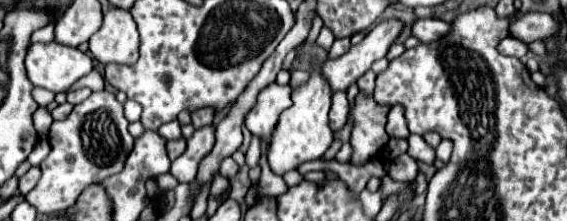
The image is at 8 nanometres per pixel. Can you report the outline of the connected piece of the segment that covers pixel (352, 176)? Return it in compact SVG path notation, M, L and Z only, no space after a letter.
M317 159L317 161L307 161L307 163L299 165L297 171L301 175L305 175L309 171L323 171L323 169L335 171L343 183L349 183L349 191L355 195L359 195L365 189L369 177L373 177L373 175L383 177L387 173L387 165L381 159L369 161L365 165L349 165L349 163L339 163L335 159L331 159L331 161Z

